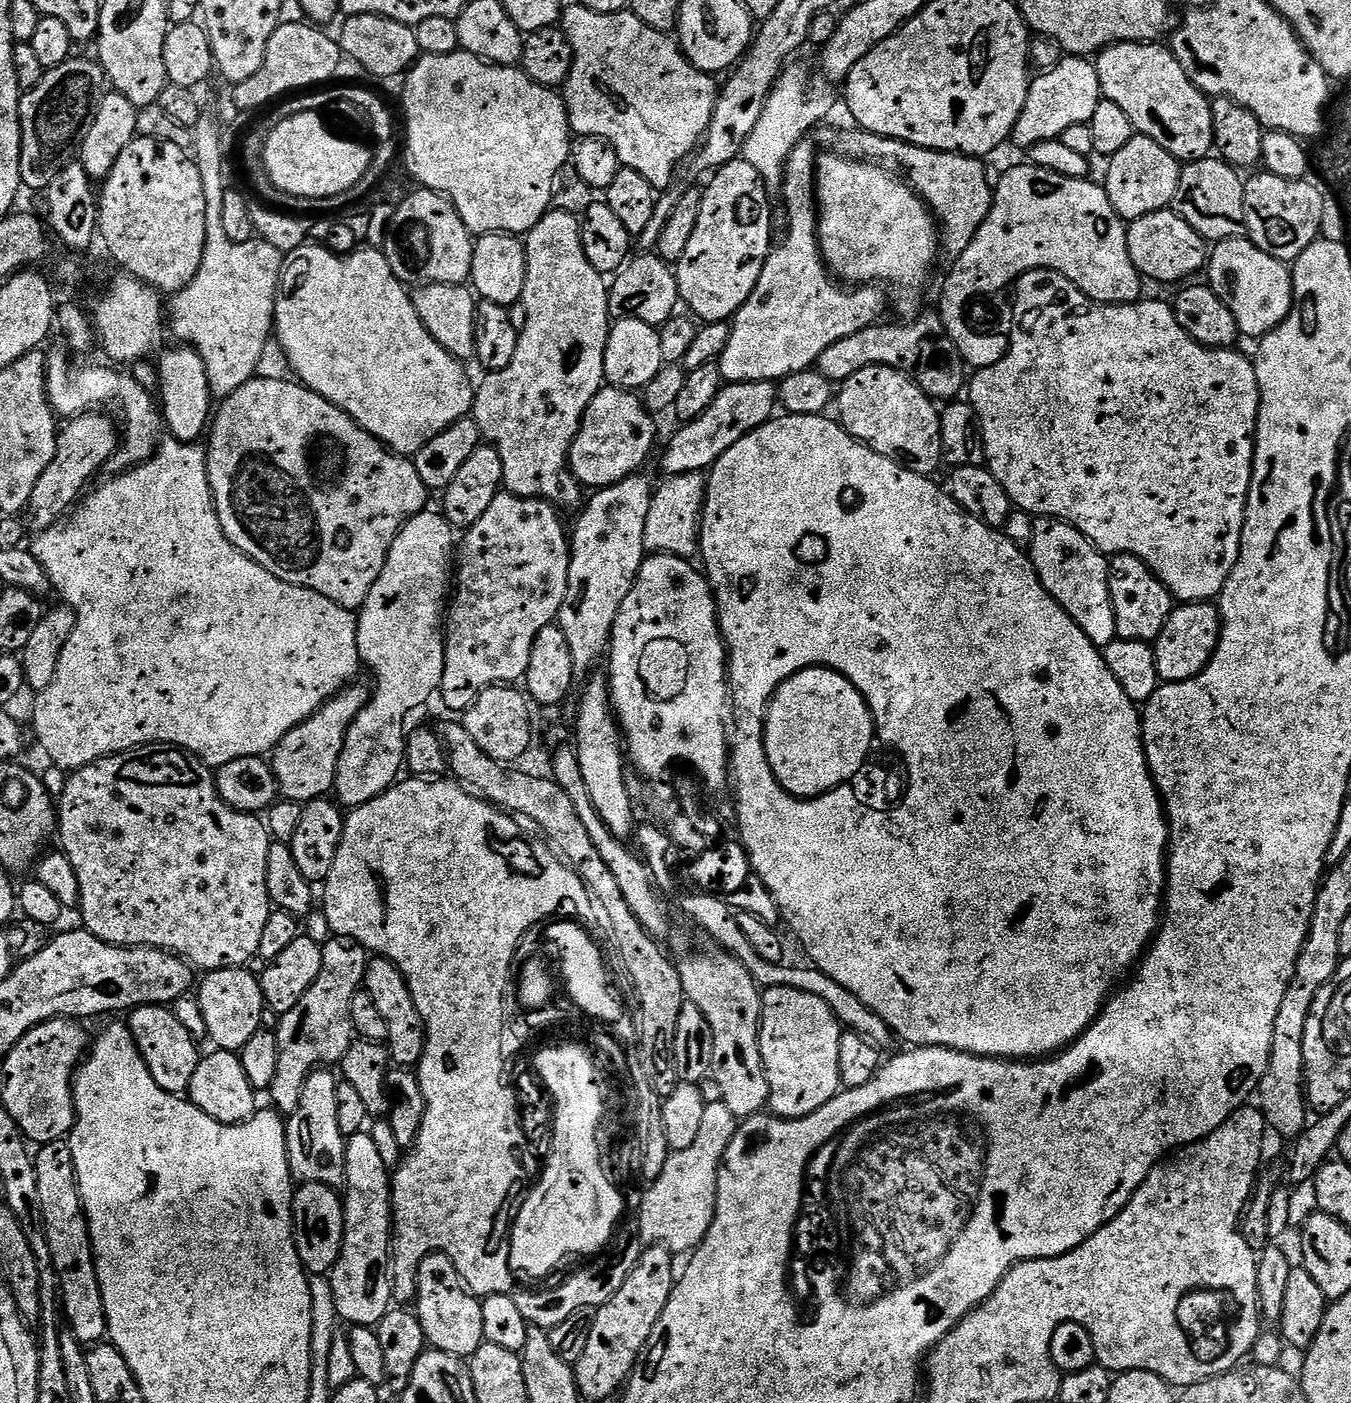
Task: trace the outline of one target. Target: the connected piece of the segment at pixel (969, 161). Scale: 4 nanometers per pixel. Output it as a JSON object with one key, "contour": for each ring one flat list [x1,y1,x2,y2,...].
{"contour":[[855,131,841,134,839,151,849,158,863,157,865,161,879,162,899,169,912,191,928,205,936,217,942,233,943,251,945,248,952,258,962,255,966,246,970,246,974,234,978,234,978,226,986,222,986,214,990,214,992,209,994,188,990,180,988,184,988,176,980,165,983,163,975,156,962,156,959,152,934,152,931,148,919,148,873,132]]}

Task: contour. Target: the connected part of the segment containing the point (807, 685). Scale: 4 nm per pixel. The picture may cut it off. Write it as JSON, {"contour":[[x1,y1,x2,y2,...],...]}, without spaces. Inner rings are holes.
{"contour":[[822,666,799,671,776,688,765,712,764,739,768,741,765,750,770,750,770,758,772,754,774,758,780,754,784,756,784,762,790,760,792,785,786,786,784,782,786,791,800,788,796,793,810,796,809,800,794,797,795,804,820,804,820,800,814,800,812,796,820,795,832,784,842,786,838,776,844,784,849,783,852,775,863,768,872,744,876,742,871,710,868,708,866,714,856,714,856,706,865,703,864,696,844,675],[838,762,842,764,840,768],[802,774,806,774,806,778,802,778],[805,779,812,782,802,786]]}

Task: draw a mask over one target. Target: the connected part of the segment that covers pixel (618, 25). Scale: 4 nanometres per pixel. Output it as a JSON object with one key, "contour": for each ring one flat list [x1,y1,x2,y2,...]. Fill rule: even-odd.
{"contour":[[572,2,562,13,562,27,572,47,572,69,562,86,562,95,573,133,580,138,596,136,605,140,618,154,623,167,638,170,658,190,667,188,678,166,699,149,708,133,718,95,718,84,712,81,715,79,693,66,669,33,646,26,646,22,627,10,595,12]]}

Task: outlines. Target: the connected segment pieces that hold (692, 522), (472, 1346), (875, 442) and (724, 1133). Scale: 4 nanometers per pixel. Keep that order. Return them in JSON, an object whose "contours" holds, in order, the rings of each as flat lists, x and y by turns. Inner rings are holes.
{"contours":[[[691,472,681,476,670,476,663,481,665,484,655,489,650,506,650,514,646,514,645,549,655,550,660,554,692,558,700,550,700,518,704,514,704,493,706,476,704,472]],[[431,1252,420,1263,416,1279,414,1311,422,1322,422,1330,429,1345,435,1351,470,1358,478,1350,478,1346,486,1343,482,1330,481,1297,468,1289,454,1262,445,1252]],[[866,366,866,370,858,370,854,378,839,385,838,395,834,400,834,412,837,412,835,415,838,422,855,440,862,441,867,448,886,458,897,460,906,470,932,478,937,475,935,472,942,468,944,451,940,412,932,397,926,395,908,373,899,372,890,366]],[[723,1100,706,1103,698,1139,686,1146,686,1150,669,1151,662,1174,647,1185,648,1189,640,1200,640,1238,645,1245,664,1244,673,1254,688,1254,704,1241,716,1213,720,1166,730,1142,734,1142,737,1127,734,1110,730,1110]]]}

